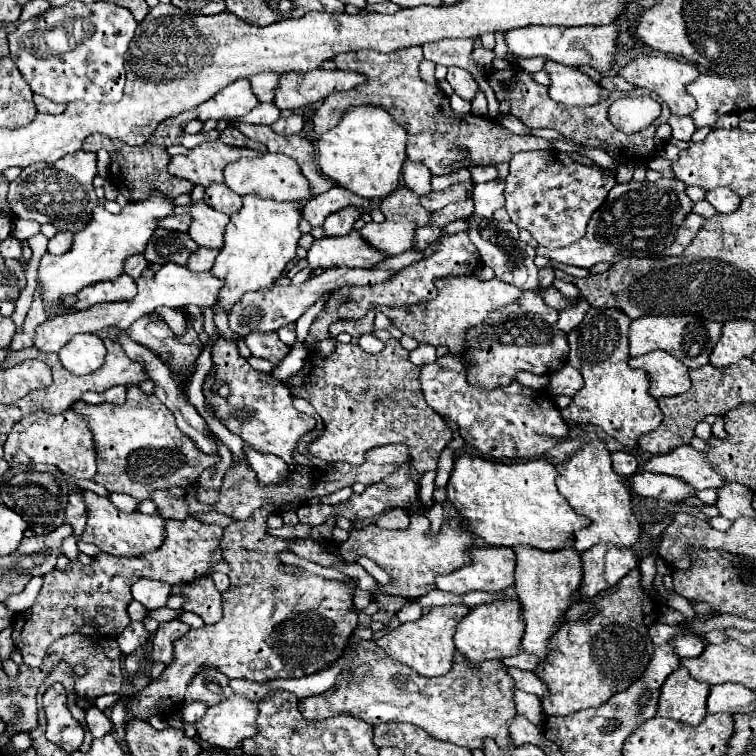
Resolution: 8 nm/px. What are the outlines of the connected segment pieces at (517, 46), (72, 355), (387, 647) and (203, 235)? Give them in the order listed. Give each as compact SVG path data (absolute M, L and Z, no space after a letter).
M527 26L519 30L505 32L507 50L517 58L533 58L541 56L565 66L583 66L589 64L599 72L609 72L615 62L615 38L617 26L581 26L581 28L565 28L565 26Z
M75 334L59 352L59 360L75 376L91 374L105 360L105 346L97 334Z
M465 604L431 608L431 612L425 614L421 620L407 622L407 624L401 624L399 628L395 628L395 630L389 630L387 636L377 640L377 646L381 646L391 658L395 658L395 660L407 664L409 668L413 668L419 676L427 676L427 678L443 676L453 666L455 626L469 612L471 612L471 608L465 606Z
M197 200L187 206L187 214L191 214L189 236L207 248L221 248L223 246L223 232L229 222L227 214L217 212L215 208L207 206L207 202Z

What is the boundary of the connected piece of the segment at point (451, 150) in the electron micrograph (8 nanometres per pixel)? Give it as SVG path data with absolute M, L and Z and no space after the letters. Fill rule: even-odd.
M421 46L401 48L395 52L375 52L375 50L359 50L345 52L333 58L339 70L361 72L367 82L345 92L333 92L327 96L321 106L315 110L313 126L317 134L333 128L341 114L359 104L381 104L405 130L407 130L407 160L425 164L431 174L445 176L461 168L473 166L489 166L499 162L509 162L513 154L525 150L551 150L553 144L549 140L537 136L519 136L509 132L505 126L495 122L493 118L481 116L481 122L471 120L471 116L459 116L449 106L449 96L437 84L427 84L419 76L419 64L423 60Z

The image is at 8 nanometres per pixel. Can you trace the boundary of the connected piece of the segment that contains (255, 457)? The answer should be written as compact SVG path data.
M243 442L243 452L247 456L247 462L251 464L251 468L255 470L257 474L257 480L259 484L283 484L289 476L289 466L279 460L277 456L271 456L271 454L261 454L261 452L255 452L251 450L249 444Z

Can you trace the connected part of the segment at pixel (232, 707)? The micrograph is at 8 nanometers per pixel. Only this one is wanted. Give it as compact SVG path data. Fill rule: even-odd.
M233 694L229 700L211 706L205 716L195 722L199 738L221 750L237 748L245 738L255 736L261 702L263 700Z

